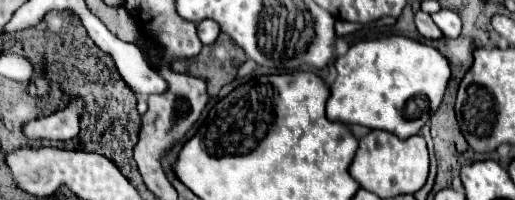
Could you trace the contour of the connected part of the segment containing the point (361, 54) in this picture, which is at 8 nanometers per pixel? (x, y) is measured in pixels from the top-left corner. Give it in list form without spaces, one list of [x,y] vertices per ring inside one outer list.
[[[386,36],[358,42],[334,62],[336,80],[330,86],[326,114],[332,122],[386,130],[406,140],[420,132],[426,114],[434,114],[450,80],[450,62],[432,46],[406,36]]]

